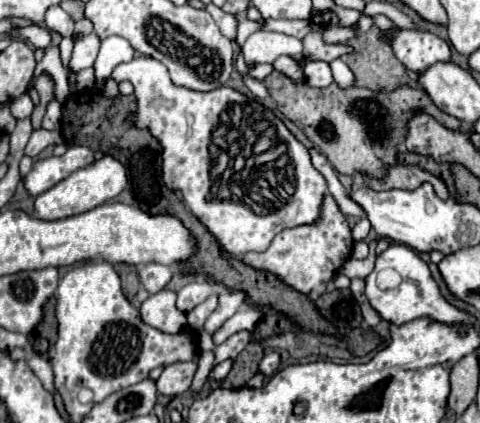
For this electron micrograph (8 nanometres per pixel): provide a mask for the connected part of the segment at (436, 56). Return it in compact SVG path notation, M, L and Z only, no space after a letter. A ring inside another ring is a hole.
M396 29L388 39L388 45L400 63L414 73L422 73L428 65L450 59L448 43L426 31Z

